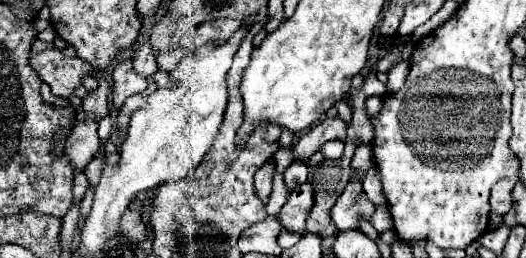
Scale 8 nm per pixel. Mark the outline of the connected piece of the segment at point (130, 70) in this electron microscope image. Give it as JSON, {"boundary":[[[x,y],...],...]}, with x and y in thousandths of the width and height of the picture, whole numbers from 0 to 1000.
{"boundary":[[[251,229],[228,236],[213,275],[213,399],[217,399],[217,415],[228,422],[232,399],[240,391],[240,376],[247,376],[255,360],[270,360],[278,345],[278,329],[281,329],[278,298],[266,298],[255,275]]]}

